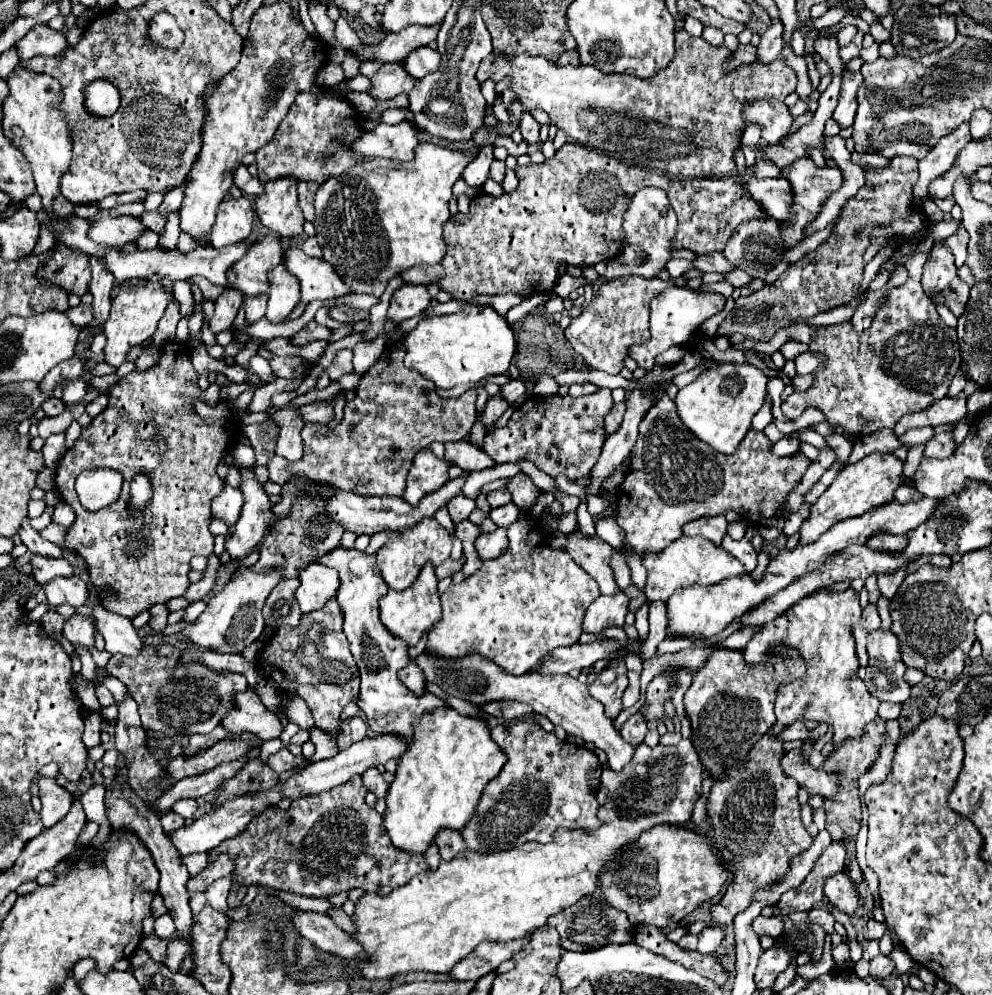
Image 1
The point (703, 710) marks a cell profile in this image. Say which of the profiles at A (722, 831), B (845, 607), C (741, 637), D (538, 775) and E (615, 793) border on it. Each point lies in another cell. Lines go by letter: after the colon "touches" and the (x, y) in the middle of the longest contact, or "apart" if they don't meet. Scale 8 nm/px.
A: touches (743, 761)
B: touches (784, 682)
C: touches (728, 649)
D: apart
E: touches (697, 753)

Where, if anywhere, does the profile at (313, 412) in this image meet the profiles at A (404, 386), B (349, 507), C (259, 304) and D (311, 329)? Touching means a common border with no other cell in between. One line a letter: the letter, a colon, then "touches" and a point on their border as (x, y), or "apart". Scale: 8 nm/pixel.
A: touches (316, 423)
B: apart
C: apart
D: apart

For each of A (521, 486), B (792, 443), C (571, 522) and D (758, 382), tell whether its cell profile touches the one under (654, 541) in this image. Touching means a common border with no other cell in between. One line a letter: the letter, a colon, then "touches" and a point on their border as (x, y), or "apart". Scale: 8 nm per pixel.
A: apart
B: touches (781, 456)
C: apart
D: touches (703, 440)

